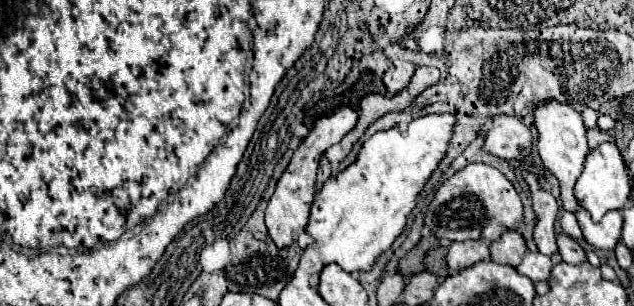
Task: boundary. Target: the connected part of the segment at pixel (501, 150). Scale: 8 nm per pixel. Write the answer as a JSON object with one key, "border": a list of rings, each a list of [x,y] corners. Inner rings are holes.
{"border":[[[498,114],[494,118],[490,118],[490,124],[494,128],[490,128],[484,136],[484,150],[498,156],[498,158],[504,158],[504,160],[520,160],[520,152],[518,148],[524,146],[524,148],[532,148],[532,134],[530,130],[514,116],[508,116],[508,114]]]}

